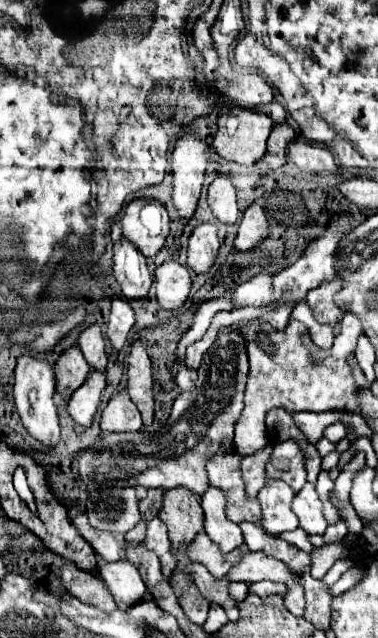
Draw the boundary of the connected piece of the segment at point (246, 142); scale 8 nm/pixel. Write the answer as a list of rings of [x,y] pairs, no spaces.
[[[237,109],[229,115],[219,115],[215,151],[235,163],[253,165],[265,155],[265,143],[273,129],[269,117],[261,117],[251,109]]]

